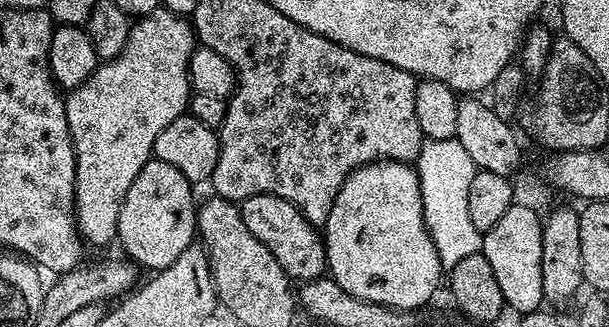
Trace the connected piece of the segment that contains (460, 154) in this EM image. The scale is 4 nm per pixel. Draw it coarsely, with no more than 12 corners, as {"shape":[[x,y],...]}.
{"shape":[[424,141],[417,189],[440,263],[480,253],[469,152]]}

